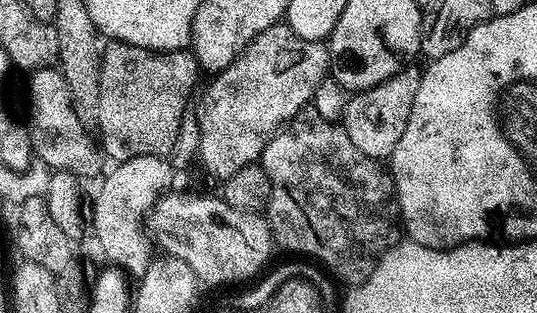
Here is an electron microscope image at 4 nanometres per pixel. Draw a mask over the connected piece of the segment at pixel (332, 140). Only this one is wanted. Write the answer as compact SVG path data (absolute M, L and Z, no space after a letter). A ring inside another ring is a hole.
M310 106L303 108L279 132L269 136L264 146L264 153L260 155L258 163L264 167L266 174L270 178L270 202L266 209L266 219L272 230L273 241L279 247L281 244L282 247L289 248L292 252L301 252L304 256L313 256L314 259L321 260L338 279L345 280L348 286L361 284L372 273L376 263L380 261L381 254L387 252L401 239L402 224L398 219L398 209L391 175L385 169L384 172L380 169L382 167L381 161L362 154L362 150L358 150L358 146L354 146L354 142L350 142L344 127L339 123L322 118L322 114L318 114L318 110L314 110Z

